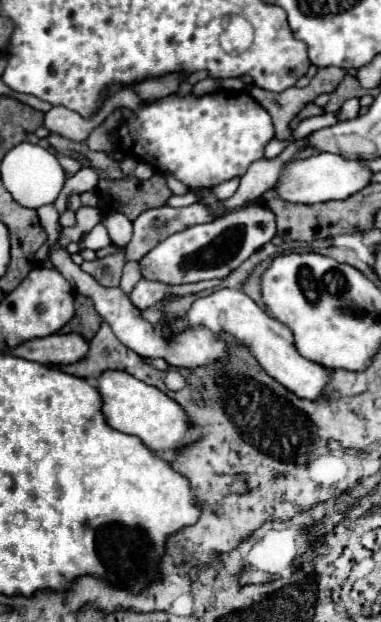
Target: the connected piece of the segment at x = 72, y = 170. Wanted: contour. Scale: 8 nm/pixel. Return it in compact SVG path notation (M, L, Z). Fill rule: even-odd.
M59 155L59 163L61 163L61 167L65 169L67 175L75 175L75 173L81 169L81 161L79 161L79 159L73 159L73 157Z

